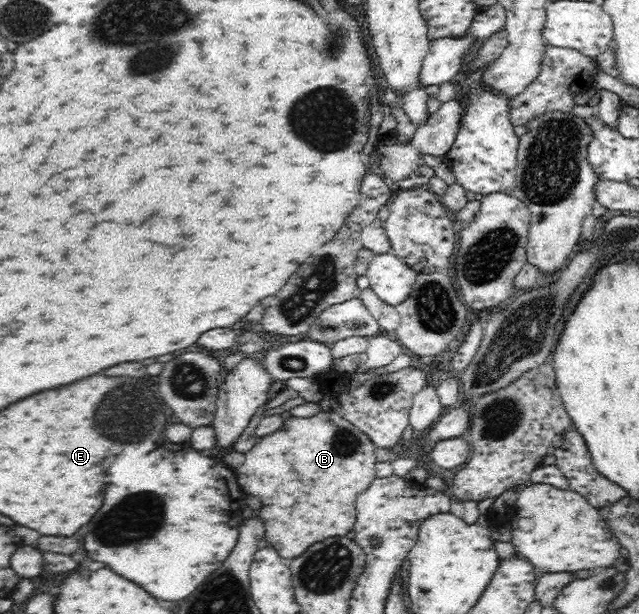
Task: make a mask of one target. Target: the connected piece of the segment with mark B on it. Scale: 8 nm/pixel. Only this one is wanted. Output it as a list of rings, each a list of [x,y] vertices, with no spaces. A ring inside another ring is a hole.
[[[320,411],[315,416],[310,418],[290,417],[283,421],[283,426],[270,434],[264,436],[262,439],[258,439],[254,447],[245,454],[245,460],[240,467],[232,469],[236,473],[236,481],[240,485],[240,488],[248,494],[256,494],[258,492],[258,498],[262,500],[262,508],[260,508],[260,518],[264,520],[264,526],[266,526],[266,540],[270,542],[270,546],[274,546],[278,550],[278,554],[282,558],[298,558],[302,552],[306,552],[306,548],[310,548],[310,544],[316,544],[318,540],[324,540],[324,538],[330,538],[330,536],[346,536],[352,528],[354,528],[354,518],[356,518],[356,498],[360,492],[364,492],[368,486],[372,484],[372,481],[377,477],[376,466],[376,445],[368,436],[354,425],[350,424],[348,420],[338,411]]]

